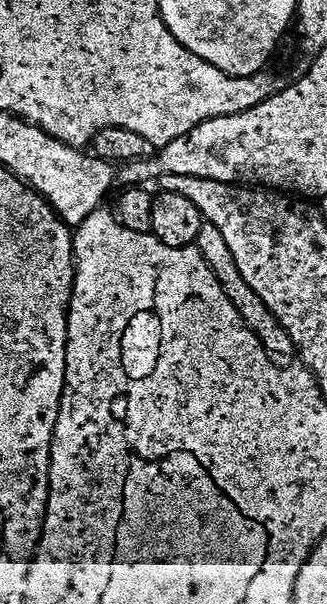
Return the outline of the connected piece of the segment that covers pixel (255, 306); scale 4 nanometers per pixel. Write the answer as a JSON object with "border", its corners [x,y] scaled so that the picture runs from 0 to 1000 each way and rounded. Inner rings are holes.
{"border":[[[615,368],[593,407],[618,419],[630,439],[642,439],[642,445],[654,452],[667,472],[679,475],[691,492],[716,505],[716,512],[734,522],[737,531],[804,568],[826,598],[838,598],[838,604],[850,604],[853,608],[884,606],[899,594],[899,576],[881,561],[881,553],[862,545],[856,535],[838,525],[838,518],[826,518],[820,507],[752,472],[752,465],[728,452],[728,439],[716,439],[716,424],[703,419],[703,412],[691,406],[691,397],[679,394],[679,386],[667,386],[667,379],[648,369]]]}

